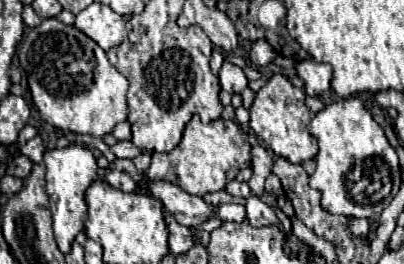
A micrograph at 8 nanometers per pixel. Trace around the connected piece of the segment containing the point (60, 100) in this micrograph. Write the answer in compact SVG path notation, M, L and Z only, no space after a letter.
M46 18L40 26L28 30L18 46L18 60L24 72L28 74L28 86L32 92L32 102L38 108L44 122L50 126L62 130L62 132L74 132L74 134L90 134L96 138L102 138L104 134L110 134L114 126L128 116L126 106L126 92L128 92L128 80L108 62L106 52L84 32L80 32L76 26L68 26L60 22L58 18Z

